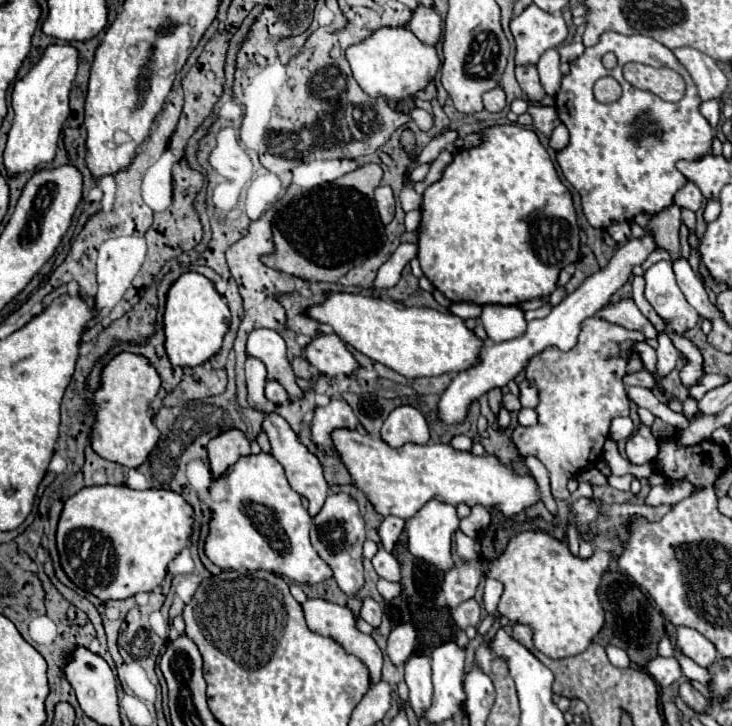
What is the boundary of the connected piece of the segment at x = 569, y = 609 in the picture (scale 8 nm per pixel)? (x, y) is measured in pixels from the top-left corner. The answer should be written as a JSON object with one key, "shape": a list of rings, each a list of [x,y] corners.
{"shape":[[[637,502],[609,504],[591,522],[593,556],[583,560],[573,556],[567,540],[555,538],[547,532],[519,532],[509,538],[503,556],[489,562],[485,574],[499,580],[505,590],[499,602],[499,614],[511,622],[529,624],[535,630],[535,648],[549,658],[575,656],[589,648],[593,636],[603,628],[605,612],[597,598],[601,574],[609,568],[629,540],[629,524],[633,518],[647,518],[649,522],[661,520],[669,506],[647,506]]]}

